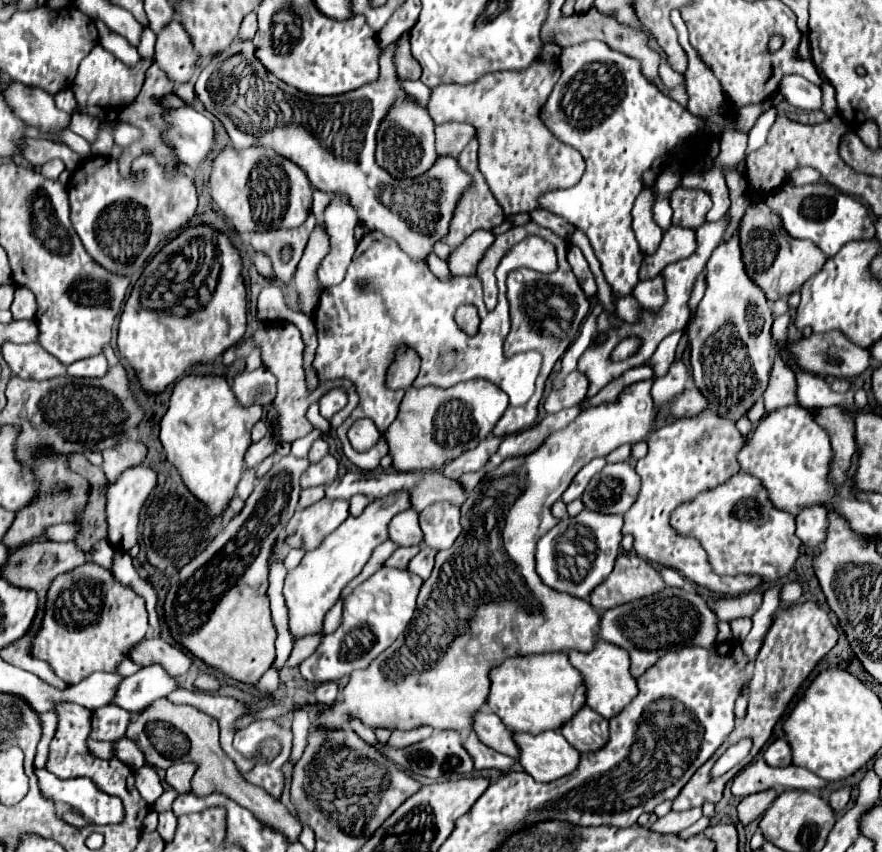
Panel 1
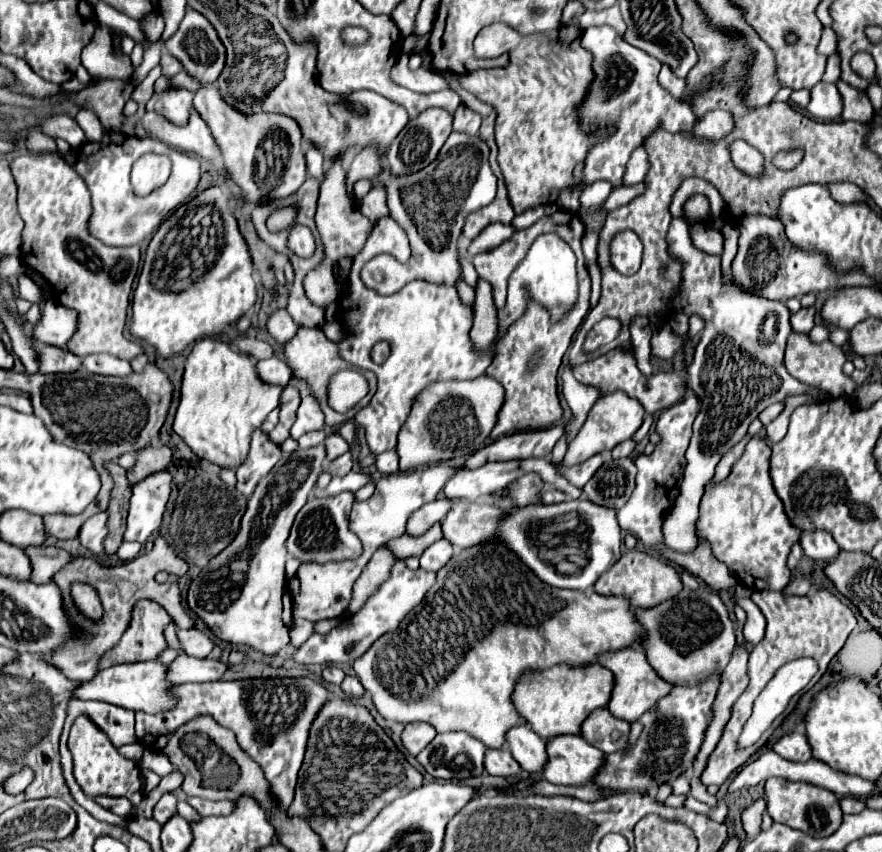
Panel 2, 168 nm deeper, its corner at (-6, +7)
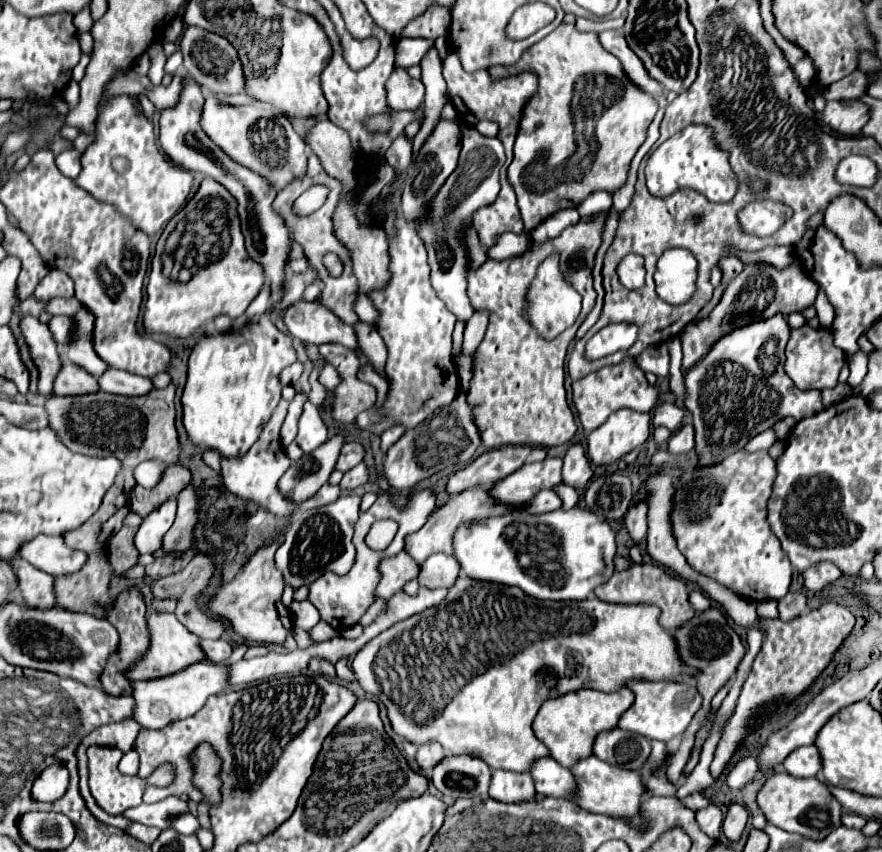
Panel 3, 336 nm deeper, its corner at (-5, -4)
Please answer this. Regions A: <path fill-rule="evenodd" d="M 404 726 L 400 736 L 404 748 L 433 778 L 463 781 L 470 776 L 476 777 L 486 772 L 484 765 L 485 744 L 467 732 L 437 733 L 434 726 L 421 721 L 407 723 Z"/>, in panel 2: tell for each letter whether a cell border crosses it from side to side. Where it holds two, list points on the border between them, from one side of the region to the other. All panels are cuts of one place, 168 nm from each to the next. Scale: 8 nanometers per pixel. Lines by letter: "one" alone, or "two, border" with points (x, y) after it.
A: two, border (438, 733), (426, 745), (414, 757)

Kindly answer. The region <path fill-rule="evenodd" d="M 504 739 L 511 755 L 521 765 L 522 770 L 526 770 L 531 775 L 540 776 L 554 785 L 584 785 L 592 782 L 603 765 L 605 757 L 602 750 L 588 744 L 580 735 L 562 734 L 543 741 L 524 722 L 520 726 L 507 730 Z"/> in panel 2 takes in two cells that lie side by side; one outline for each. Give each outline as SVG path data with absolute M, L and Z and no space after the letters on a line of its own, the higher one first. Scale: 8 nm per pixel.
M524 722L507 730L504 739L511 755L521 765L521 769L539 776L546 762L546 741Z
M562 734L546 740L546 762L540 778L556 785L592 782L603 765L605 753L580 735Z

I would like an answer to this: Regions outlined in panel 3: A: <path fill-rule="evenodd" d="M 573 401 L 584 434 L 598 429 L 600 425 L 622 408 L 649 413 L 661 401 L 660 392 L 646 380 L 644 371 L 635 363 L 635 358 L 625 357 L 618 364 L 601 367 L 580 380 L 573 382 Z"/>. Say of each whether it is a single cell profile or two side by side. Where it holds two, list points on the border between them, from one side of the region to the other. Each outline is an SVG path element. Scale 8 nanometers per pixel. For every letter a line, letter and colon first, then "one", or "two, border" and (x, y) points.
A: one

